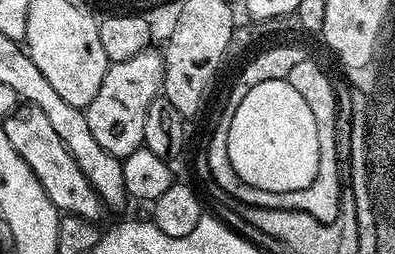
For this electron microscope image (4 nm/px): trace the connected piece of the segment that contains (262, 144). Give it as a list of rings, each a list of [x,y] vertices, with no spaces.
[[[265,80],[241,101],[233,122],[226,124],[231,168],[261,190],[305,190],[319,169],[317,125],[309,102],[285,80]]]

